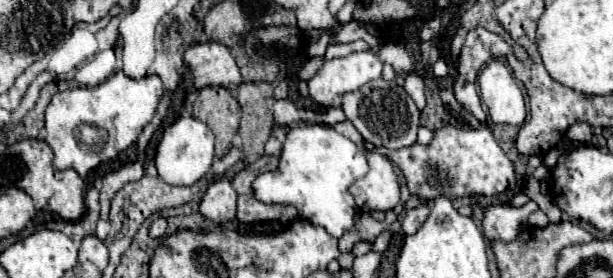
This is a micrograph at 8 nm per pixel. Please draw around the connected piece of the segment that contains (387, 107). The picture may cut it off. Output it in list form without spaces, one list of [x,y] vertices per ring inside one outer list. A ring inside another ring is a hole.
[[[376,80],[364,84],[360,90],[344,94],[342,110],[346,118],[354,124],[354,128],[364,136],[366,142],[376,144],[376,136],[382,136],[382,146],[396,150],[404,146],[412,146],[416,142],[416,130],[420,120],[420,110],[412,102],[412,98],[406,94],[402,86],[398,86],[394,80]]]

